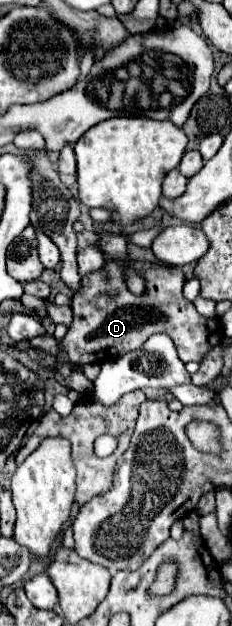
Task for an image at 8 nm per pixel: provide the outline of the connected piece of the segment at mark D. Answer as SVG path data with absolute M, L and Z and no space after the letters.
M107 261L105 277L101 271L89 273L81 279L81 287L73 295L71 303L77 303L77 309L73 309L73 323L63 339L55 339L53 335L35 337L29 341L31 347L41 347L43 351L51 353L53 357L59 357L59 353L67 353L67 361L71 365L87 365L87 363L103 363L103 359L115 359L119 355L137 351L143 347L143 343L155 335L165 333L173 339L179 359L183 363L189 361L201 361L205 351L213 347L213 333L209 333L207 323L209 319L201 317L195 311L195 305L185 301L181 289L185 283L185 275L177 267L169 267L163 263L137 263L131 261L141 275L147 281L147 291L143 297L135 297L127 291L123 269Z

